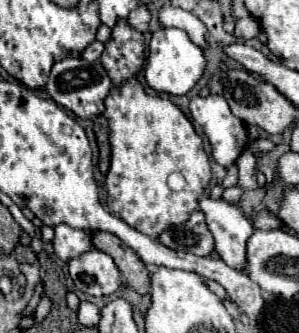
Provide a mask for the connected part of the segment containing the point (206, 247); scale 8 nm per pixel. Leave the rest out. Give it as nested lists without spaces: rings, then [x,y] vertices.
[[[201,210],[193,212],[185,224],[171,228],[171,232],[163,232],[159,236],[159,242],[165,244],[167,248],[191,252],[197,256],[209,256],[215,250],[215,240],[207,228],[205,214]]]

